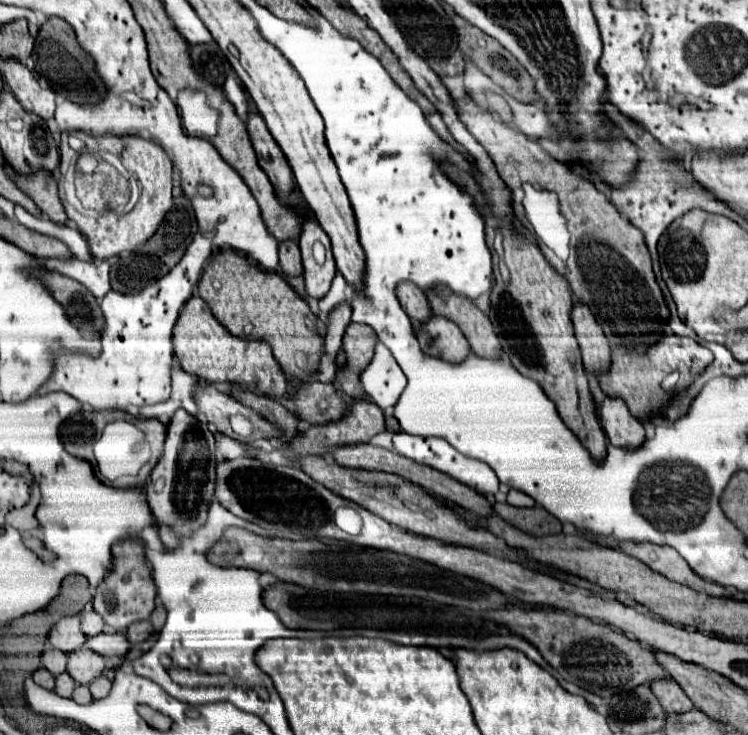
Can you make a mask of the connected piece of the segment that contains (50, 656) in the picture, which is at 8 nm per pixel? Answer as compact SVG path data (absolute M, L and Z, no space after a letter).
M56 649L44 651L40 659L42 659L42 665L44 665L52 675L60 675L60 673L66 671L66 653L62 653L62 651L56 651Z

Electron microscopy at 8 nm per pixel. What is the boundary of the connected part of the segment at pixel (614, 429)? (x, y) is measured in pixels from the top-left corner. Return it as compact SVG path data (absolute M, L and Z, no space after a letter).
M606 397L602 405L596 407L602 429L608 441L616 447L640 447L644 443L642 423L628 411L622 399Z

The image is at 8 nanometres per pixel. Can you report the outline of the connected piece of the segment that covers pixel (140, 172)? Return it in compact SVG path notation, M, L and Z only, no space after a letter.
M136 135L122 137L120 141L122 141L120 159L122 159L124 167L128 171L132 171L132 175L136 175L136 179L142 187L142 195L140 195L136 207L128 215L122 215L122 217L118 217L118 215L86 217L86 215L78 213L70 203L64 203L70 221L88 237L94 259L108 259L108 257L120 255L122 251L136 249L136 245L148 241L154 235L154 231L162 223L164 215L172 207L172 161L168 159L166 151L158 143L136 137Z

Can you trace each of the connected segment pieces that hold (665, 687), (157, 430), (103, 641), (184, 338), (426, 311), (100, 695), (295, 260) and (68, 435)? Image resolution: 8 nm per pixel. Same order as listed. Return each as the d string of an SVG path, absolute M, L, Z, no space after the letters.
M672 679L652 681L650 689L658 697L658 701L662 701L662 707L666 707L668 715L686 713L686 711L690 711L694 707L692 701L688 699L688 695L682 691L682 687Z
M150 419L150 421L138 421L140 429L144 431L148 443L150 443L150 449L152 449L152 467L158 463L158 459L162 457L162 447L164 447L164 437L166 437L166 429L160 421L156 419Z
M102 633L102 635L98 635L98 637L90 637L90 639L88 639L88 645L90 645L90 649L94 649L96 653L108 655L108 657L112 657L112 655L124 657L124 655L130 651L130 643L128 643L126 637L122 637L122 635L106 635L106 633Z
M194 295L180 311L174 327L174 353L186 373L196 375L208 383L234 383L244 391L250 389L252 393L272 399L280 399L288 393L288 381L276 363L268 343L242 337L238 339L230 335L198 295Z
M402 281L396 287L396 297L412 321L416 321L418 325L426 323L426 319L430 317L430 305L422 289L418 289L410 281Z
M102 675L90 683L90 691L92 691L94 699L104 699L110 693L110 681Z
M282 241L282 245L278 245L278 257L280 267L286 275L302 275L302 257L296 241Z
M82 411L62 423L62 443L74 457L92 461L92 445L106 423L120 419L120 411Z

